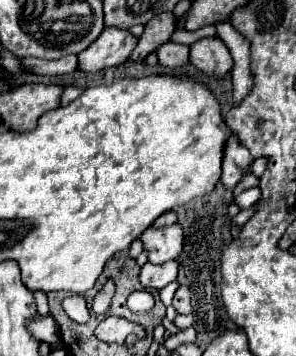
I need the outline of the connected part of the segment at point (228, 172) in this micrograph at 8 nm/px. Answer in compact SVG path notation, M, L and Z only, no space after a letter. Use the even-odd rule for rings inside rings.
M231 136L227 140L225 146L225 158L223 158L223 176L221 182L225 188L235 190L235 186L247 176L251 174L251 164L253 164L253 156L247 152L247 148L243 144L239 144L237 136Z

